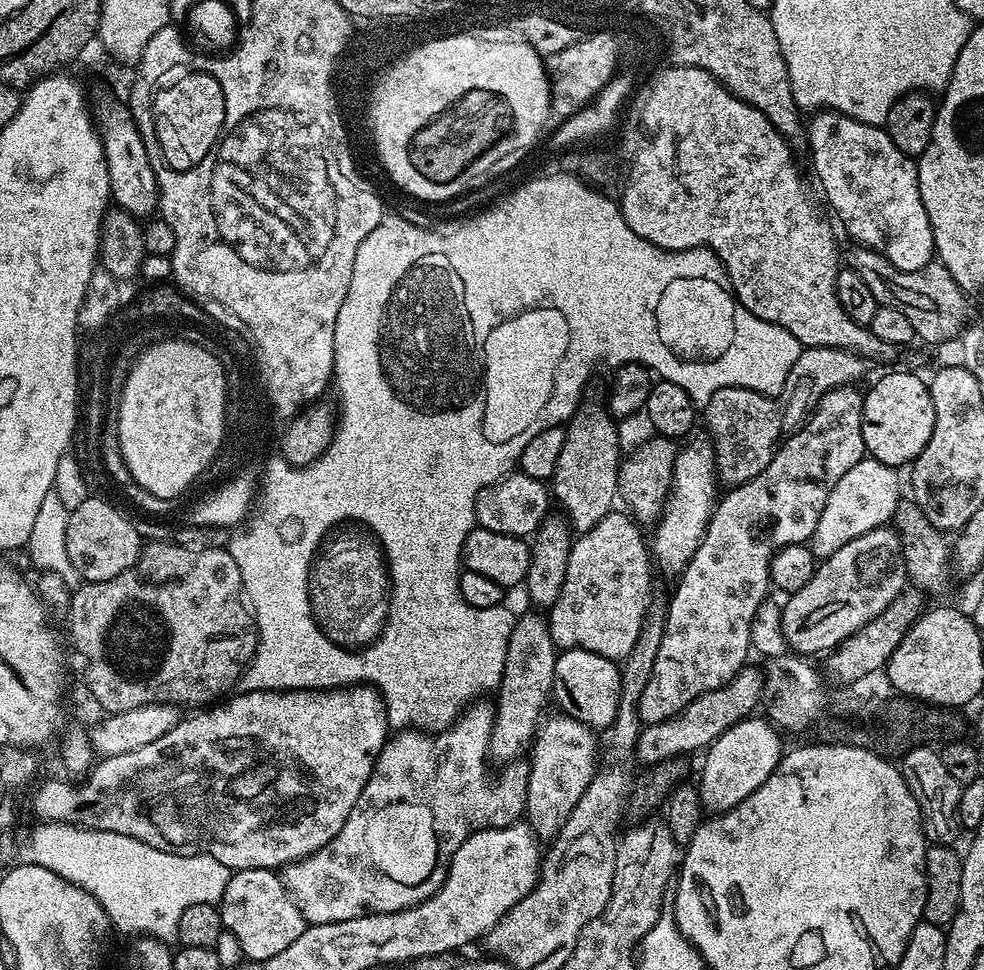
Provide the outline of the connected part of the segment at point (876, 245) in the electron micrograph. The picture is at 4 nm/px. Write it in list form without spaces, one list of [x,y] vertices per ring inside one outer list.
[[[820,110],[813,116],[816,117],[812,121],[809,119],[806,124],[806,152],[812,155],[812,168],[820,179],[820,188],[829,206],[836,211],[837,218],[844,223],[845,230],[856,242],[888,259],[898,270],[920,270],[932,262],[936,243],[926,206],[922,202],[917,161],[902,154],[902,150],[890,142],[883,127],[863,124],[831,110]]]

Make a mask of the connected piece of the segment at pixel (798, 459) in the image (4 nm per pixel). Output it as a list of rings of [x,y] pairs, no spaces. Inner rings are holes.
[[[855,383],[829,387],[828,393],[815,401],[816,409],[814,404],[807,419],[785,439],[774,458],[770,458],[766,470],[753,480],[729,487],[728,493],[719,497],[698,550],[675,581],[676,593],[666,607],[662,646],[658,646],[650,682],[646,682],[646,690],[642,690],[640,699],[640,718],[644,724],[669,720],[703,692],[730,682],[745,667],[747,660],[744,659],[752,644],[752,619],[756,617],[758,606],[770,596],[772,555],[779,548],[810,540],[834,484],[850,470],[850,466],[865,459],[862,438],[864,397],[861,389],[856,387]]]

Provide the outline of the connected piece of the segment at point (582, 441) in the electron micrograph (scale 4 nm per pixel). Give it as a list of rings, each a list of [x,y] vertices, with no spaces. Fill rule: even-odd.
[[[581,403],[571,420],[567,421],[564,428],[564,441],[562,442],[562,454],[558,454],[558,466],[554,466],[554,474],[550,481],[550,492],[560,503],[559,511],[566,517],[569,525],[577,533],[590,530],[608,512],[613,511],[617,503],[620,491],[620,432],[616,429],[617,421],[608,412],[603,403]]]

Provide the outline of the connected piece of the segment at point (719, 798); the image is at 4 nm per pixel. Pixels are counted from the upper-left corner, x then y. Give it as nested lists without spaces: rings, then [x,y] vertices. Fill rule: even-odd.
[[[756,719],[739,720],[713,744],[709,744],[703,753],[704,769],[700,772],[698,787],[700,806],[705,813],[729,812],[734,806],[738,806],[738,802],[754,794],[754,790],[758,790],[758,786],[762,786],[762,782],[766,782],[766,778],[770,778],[770,774],[778,766],[782,755],[781,733],[767,719]]]

